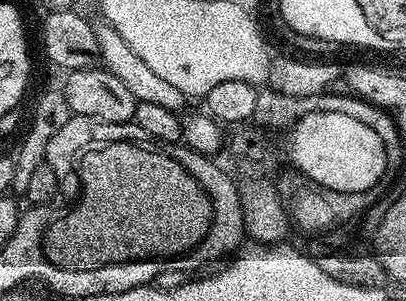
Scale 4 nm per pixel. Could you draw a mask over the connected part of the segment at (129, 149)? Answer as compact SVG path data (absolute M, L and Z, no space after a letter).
M108 142L95 145L82 155L80 165L76 170L76 178L80 186L82 182L82 195L79 196L78 203L76 203L67 214L60 215L59 218L47 228L46 234L44 230L40 238L43 254L46 255L49 262L57 266L87 270L88 268L104 268L104 264L120 264L121 262L148 260L149 258L155 260L173 260L179 256L189 254L194 247L202 243L210 227L210 221L214 218L214 209L212 208L210 198L207 196L205 188L202 187L175 158L167 154L162 154L156 148L137 146L134 142Z

